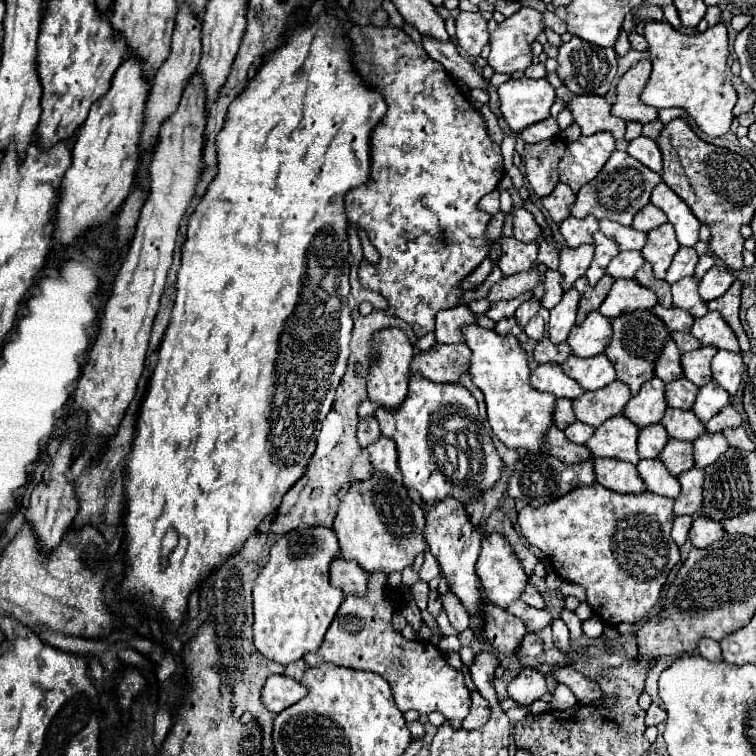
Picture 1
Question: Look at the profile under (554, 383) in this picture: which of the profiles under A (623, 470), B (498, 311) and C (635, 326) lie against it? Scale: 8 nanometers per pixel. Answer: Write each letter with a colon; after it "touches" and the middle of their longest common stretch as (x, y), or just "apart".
A: apart
B: apart
C: apart

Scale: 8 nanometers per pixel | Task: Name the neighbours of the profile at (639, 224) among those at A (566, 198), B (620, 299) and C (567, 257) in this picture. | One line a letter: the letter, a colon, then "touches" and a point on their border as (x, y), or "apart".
A: apart
B: apart
C: apart

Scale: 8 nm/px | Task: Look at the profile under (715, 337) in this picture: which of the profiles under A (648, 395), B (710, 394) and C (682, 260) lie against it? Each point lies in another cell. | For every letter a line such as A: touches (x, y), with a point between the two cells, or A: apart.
A: apart
B: apart
C: apart

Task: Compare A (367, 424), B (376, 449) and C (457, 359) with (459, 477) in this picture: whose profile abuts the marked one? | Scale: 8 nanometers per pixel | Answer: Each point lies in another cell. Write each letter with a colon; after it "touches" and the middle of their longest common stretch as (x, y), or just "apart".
A: touches (378, 424)
B: touches (395, 447)
C: touches (433, 381)

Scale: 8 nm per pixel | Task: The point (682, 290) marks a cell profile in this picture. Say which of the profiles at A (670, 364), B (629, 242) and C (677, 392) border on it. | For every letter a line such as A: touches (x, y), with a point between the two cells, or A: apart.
A: apart
B: apart
C: apart

